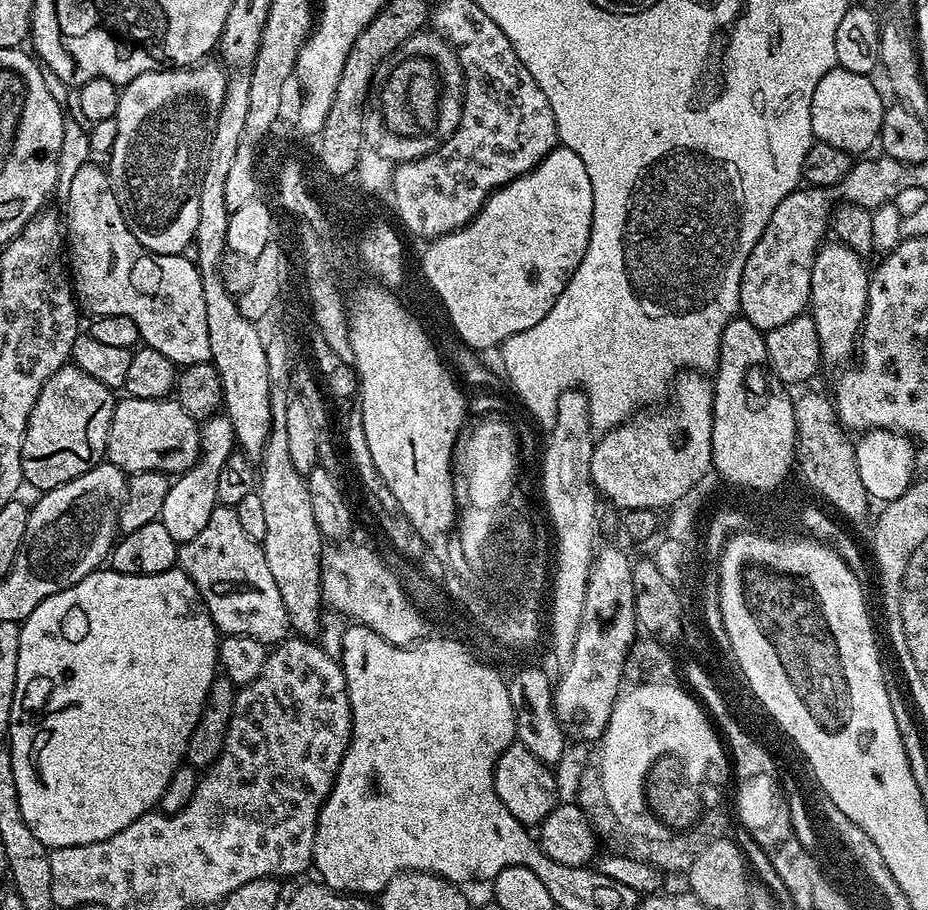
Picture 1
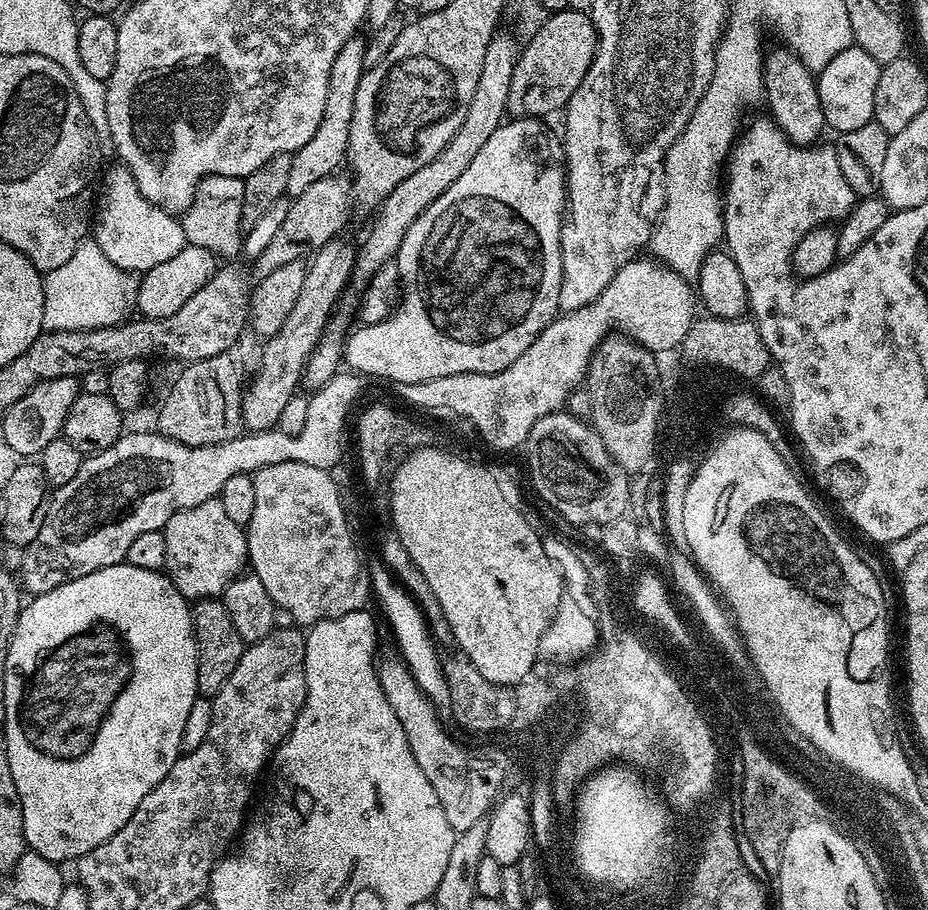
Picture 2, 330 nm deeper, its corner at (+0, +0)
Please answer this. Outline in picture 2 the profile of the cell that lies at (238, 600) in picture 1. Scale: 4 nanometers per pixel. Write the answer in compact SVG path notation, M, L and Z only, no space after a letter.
M219 498L198 502L190 510L178 510L162 529L166 538L163 571L189 602L219 597L245 571L248 564L248 533L226 515Z

